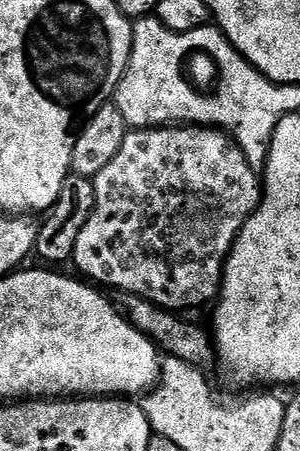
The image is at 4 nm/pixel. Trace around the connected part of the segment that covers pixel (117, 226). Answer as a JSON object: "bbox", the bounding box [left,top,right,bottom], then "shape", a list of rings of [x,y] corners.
{"bbox":[72,125,263,313],"shape":[[[213,125],[139,127],[126,130],[123,145],[119,147],[119,153],[115,155],[114,160],[107,165],[107,169],[92,176],[91,182],[95,189],[95,209],[91,217],[87,217],[87,225],[83,225],[83,230],[79,232],[79,241],[75,241],[72,266],[77,266],[86,280],[102,288],[114,287],[115,290],[125,295],[138,295],[174,313],[184,312],[184,307],[197,307],[200,303],[212,304],[220,292],[221,278],[225,275],[225,262],[229,259],[233,242],[237,240],[238,233],[243,229],[245,222],[251,218],[255,208],[261,204],[263,183],[258,172],[257,175],[253,172],[252,166],[254,167],[254,164],[248,154],[241,150],[241,144],[232,135]]]}

